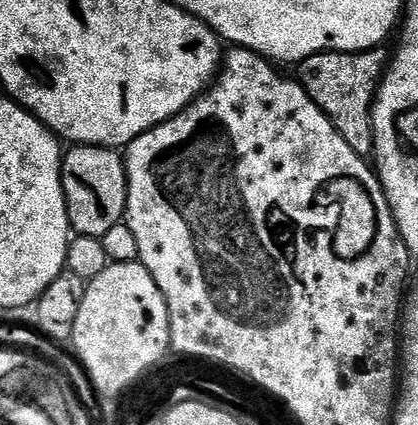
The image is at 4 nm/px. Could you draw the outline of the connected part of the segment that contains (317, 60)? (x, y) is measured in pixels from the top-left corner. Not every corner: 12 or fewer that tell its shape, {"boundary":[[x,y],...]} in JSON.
{"boundary":[[322,51],[298,82],[364,157],[371,106],[389,62],[372,51]]}

